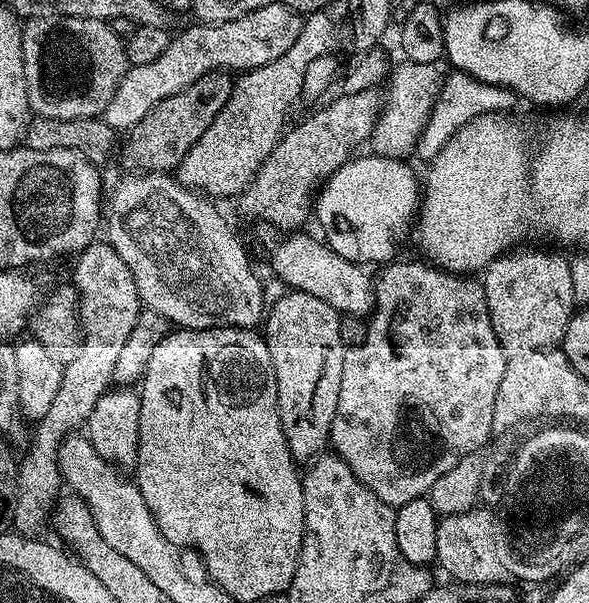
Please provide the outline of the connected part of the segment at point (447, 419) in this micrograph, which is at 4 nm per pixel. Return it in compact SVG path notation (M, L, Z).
M392 261L384 265L383 270L374 279L375 308L367 324L367 339L359 346L344 349L343 367L341 368L341 396L337 396L337 412L333 416L330 445L339 458L353 468L353 476L365 484L385 504L398 508L401 504L409 504L409 500L417 500L430 495L433 484L457 464L467 454L482 451L482 446L493 437L493 400L497 400L497 387L501 384L501 376L505 376L505 364L509 357L493 330L493 320L487 307L487 297L483 291L482 281L474 277L457 274L450 270L441 270L426 261L399 262Z

